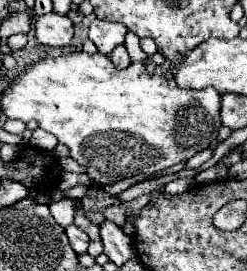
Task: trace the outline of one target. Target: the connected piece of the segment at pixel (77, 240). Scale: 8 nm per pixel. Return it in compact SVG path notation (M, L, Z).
M69 225L69 227L65 229L65 233L67 233L67 237L69 237L69 245L71 245L71 249L73 249L77 255L87 251L89 239L87 239L87 233L85 233L85 231L81 231L81 229L75 227L75 225Z

